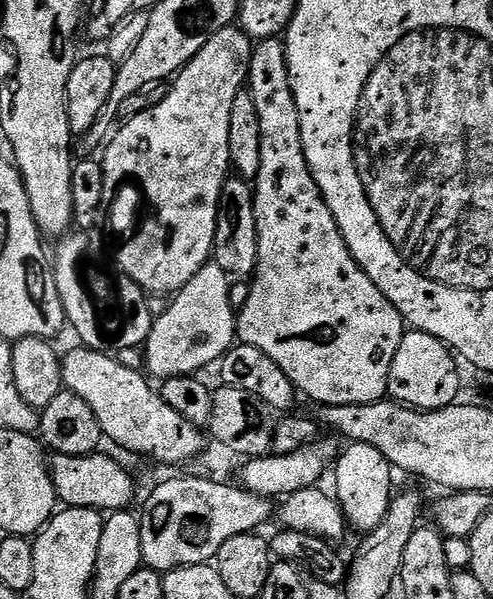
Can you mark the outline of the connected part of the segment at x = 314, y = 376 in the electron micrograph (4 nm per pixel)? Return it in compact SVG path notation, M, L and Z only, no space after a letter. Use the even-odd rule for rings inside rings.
M265 39L254 44L251 60L248 63L247 93L254 101L259 121L260 138L263 140L263 157L258 173L253 181L253 198L255 200L255 225L257 229L257 257L251 292L243 303L243 308L237 311L237 339L239 343L248 343L253 349L261 349L269 361L278 365L279 372L295 386L300 396L308 395L315 405L322 406L359 406L366 403L376 403L387 395L387 378L389 365L393 365L393 353L397 353L397 345L401 345L401 337L405 330L405 320L399 311L373 285L373 281L357 265L357 261L349 253L345 241L341 237L329 209L323 204L323 197L318 187L311 179L307 163L302 157L300 145L299 118L294 109L278 111L280 107L291 103L291 88L287 86L287 65L285 62L285 47L279 39Z

